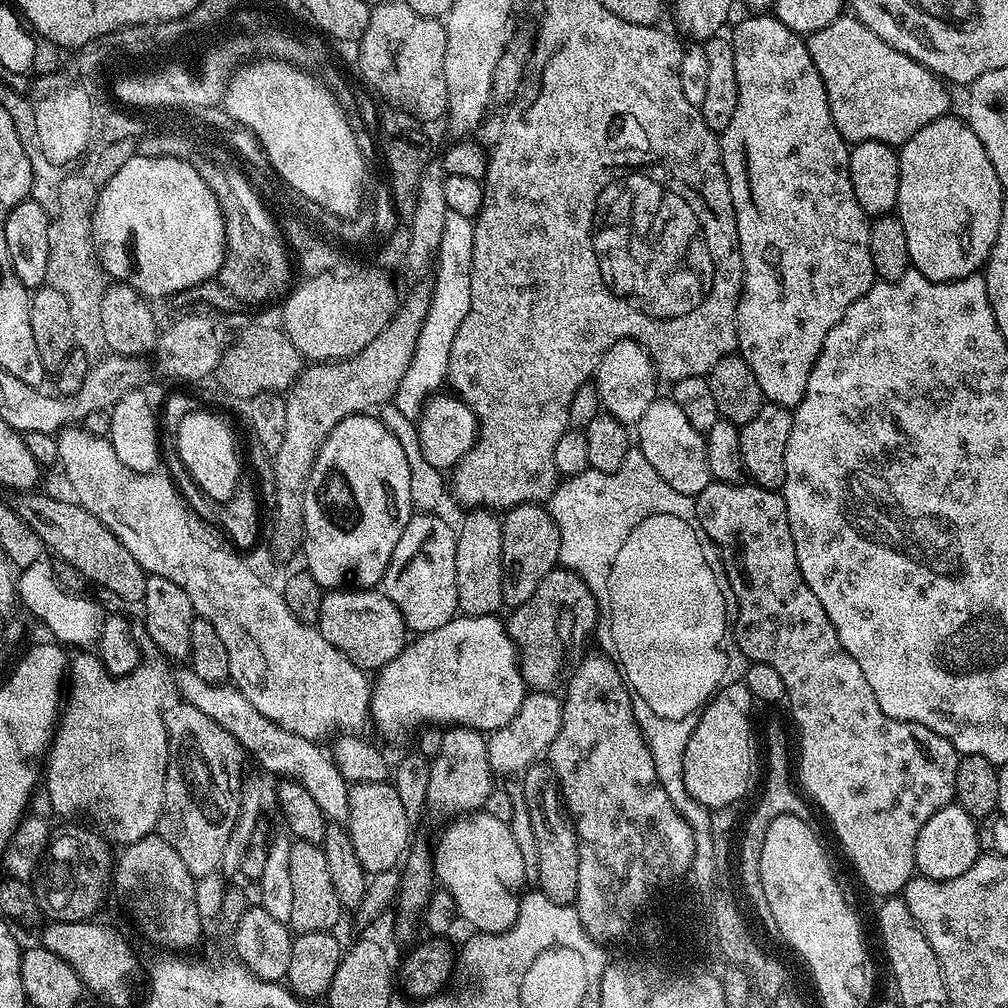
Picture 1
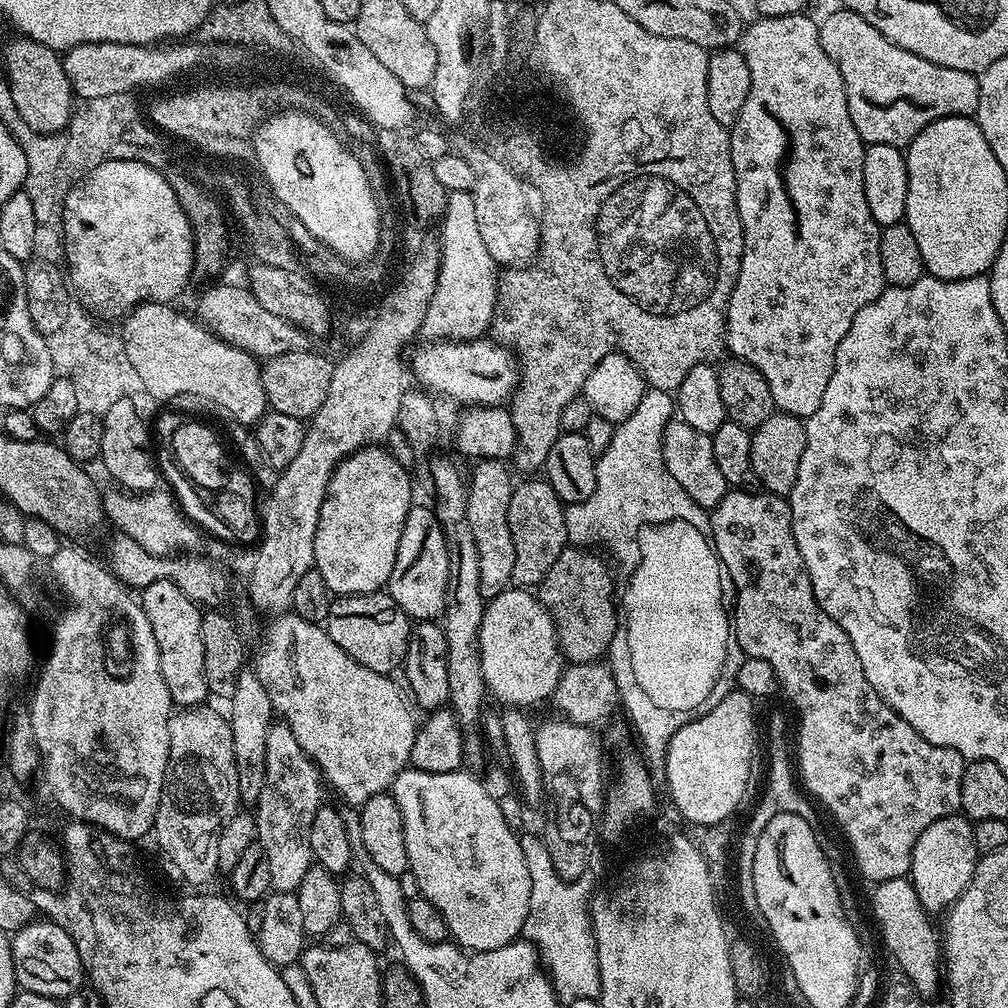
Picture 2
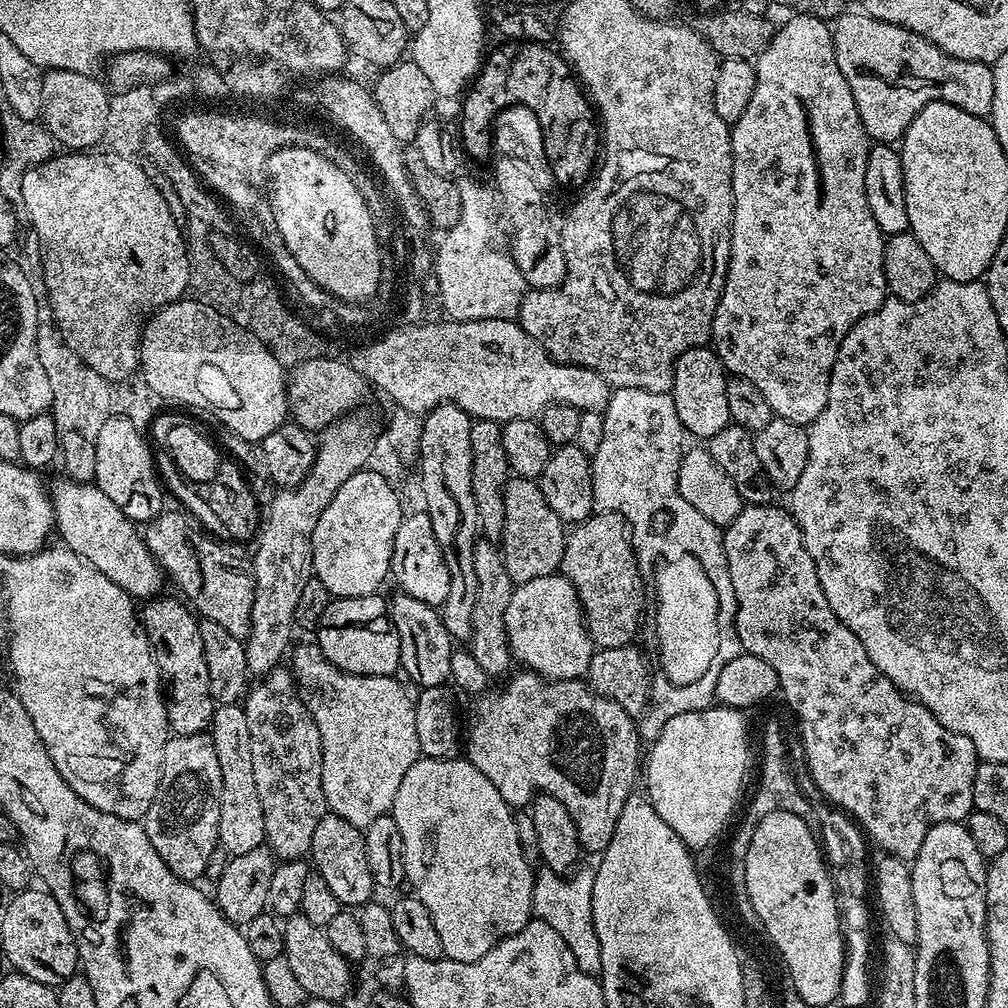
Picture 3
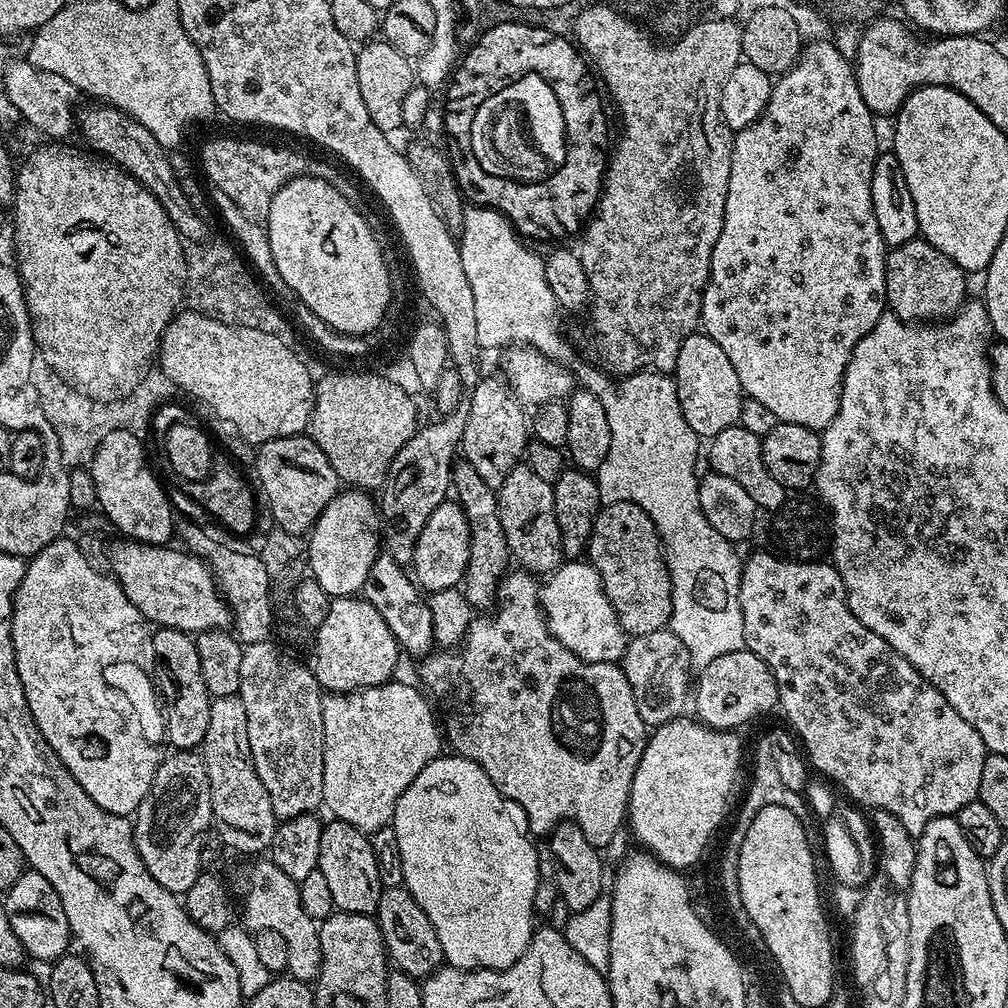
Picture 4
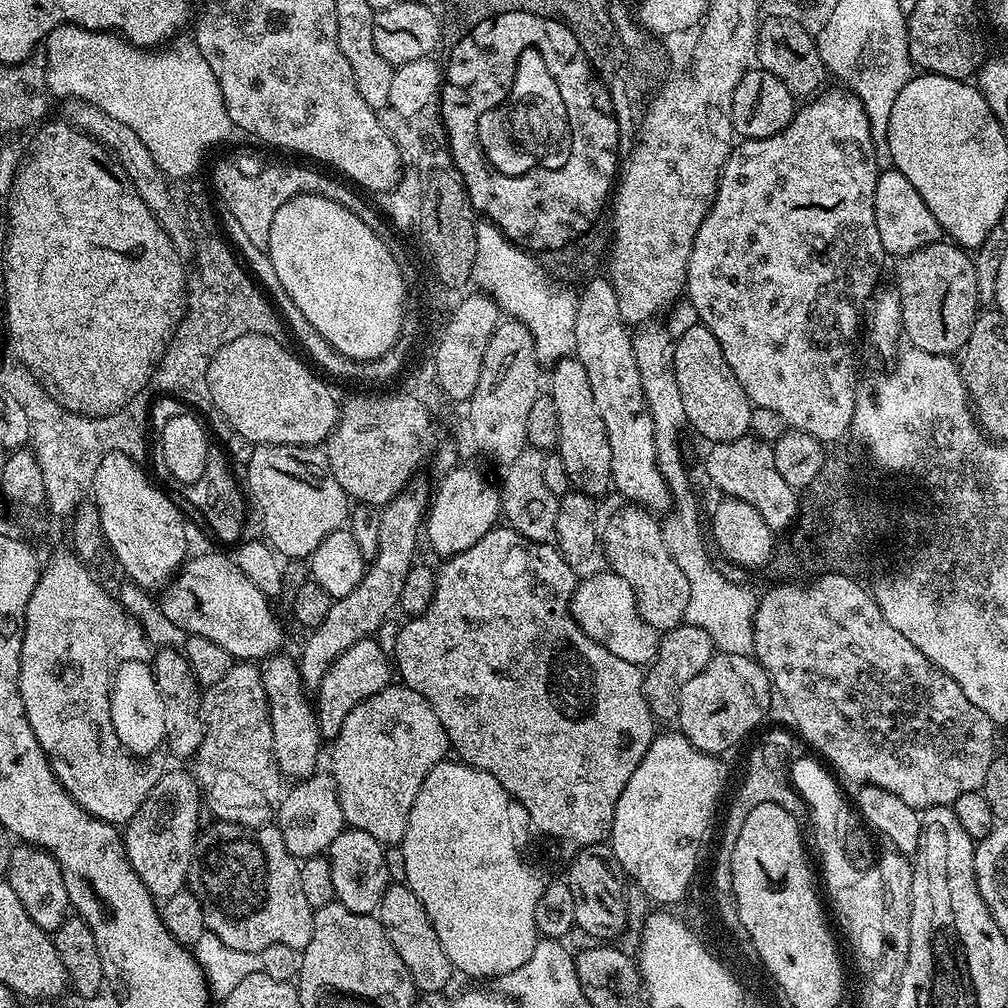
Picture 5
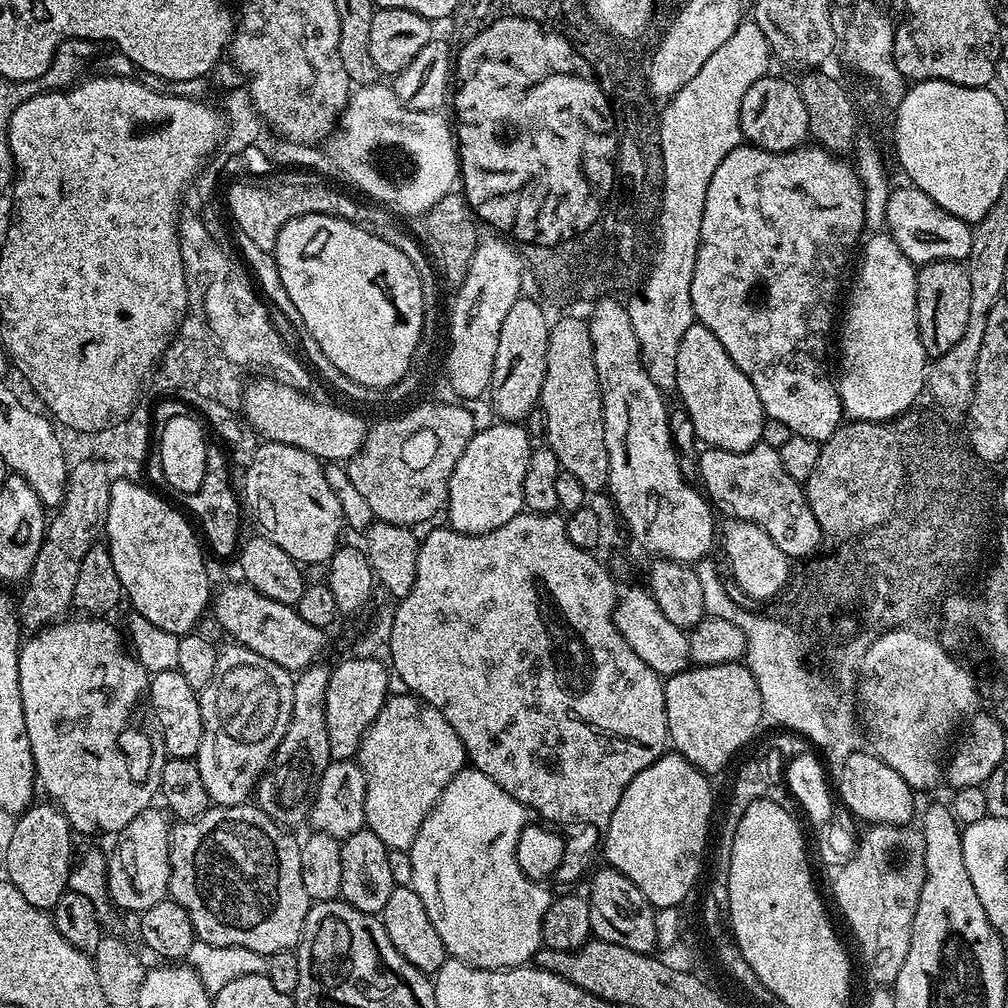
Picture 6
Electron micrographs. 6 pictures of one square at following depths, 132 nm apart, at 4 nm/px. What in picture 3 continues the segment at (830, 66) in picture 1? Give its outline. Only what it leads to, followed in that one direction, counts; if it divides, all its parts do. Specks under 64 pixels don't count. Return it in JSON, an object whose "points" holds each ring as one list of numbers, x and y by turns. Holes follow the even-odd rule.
{"points":[[842,11,831,25,834,58,838,62,838,70,842,70,842,78,846,78,850,86,850,94,854,94,854,102,858,106,862,126,873,141,899,141,910,126,910,122,914,122,918,110,922,110,922,106,930,102,950,102,966,110,966,114,975,116,987,117,991,113,994,106,992,65,959,60,946,54,926,38,914,34,909,28,894,26,890,22,882,22,863,11,855,11]]}

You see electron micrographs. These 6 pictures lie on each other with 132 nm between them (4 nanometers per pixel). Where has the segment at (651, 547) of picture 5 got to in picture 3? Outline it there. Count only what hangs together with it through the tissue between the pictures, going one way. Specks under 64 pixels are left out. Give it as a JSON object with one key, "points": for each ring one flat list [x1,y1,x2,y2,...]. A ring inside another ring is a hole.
{"points":[[593,511,587,520,575,525,567,533,559,571,576,587,584,622,588,625,588,633,597,649,629,646,635,641,632,639,635,638,636,631,640,628,640,619,644,616,644,580,640,577,642,565,636,558,636,550,632,547,624,519,617,512]]}

